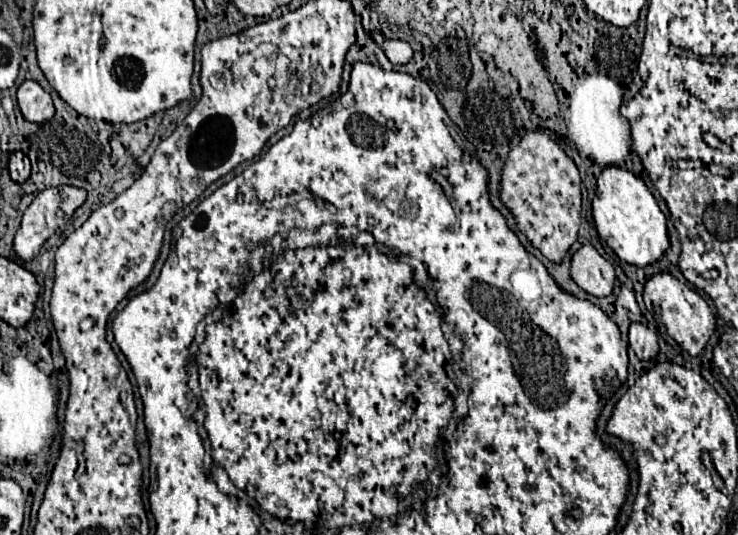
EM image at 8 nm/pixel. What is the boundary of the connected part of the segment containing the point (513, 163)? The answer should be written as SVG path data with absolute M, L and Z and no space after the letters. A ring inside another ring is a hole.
M530 131L508 153L502 169L502 201L514 213L518 229L550 261L560 263L576 241L580 225L580 173L574 161L546 133Z

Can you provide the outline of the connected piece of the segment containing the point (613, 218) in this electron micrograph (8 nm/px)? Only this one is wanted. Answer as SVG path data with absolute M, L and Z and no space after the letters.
M616 165L602 169L596 195L592 199L592 215L598 235L614 249L622 261L630 265L650 265L670 247L664 213L660 211L646 183L628 169L620 169Z

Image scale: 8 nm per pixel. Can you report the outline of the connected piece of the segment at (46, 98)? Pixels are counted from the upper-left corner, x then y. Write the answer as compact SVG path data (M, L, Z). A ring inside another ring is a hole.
M24 81L16 91L16 99L26 121L42 123L54 117L52 99L36 81Z

